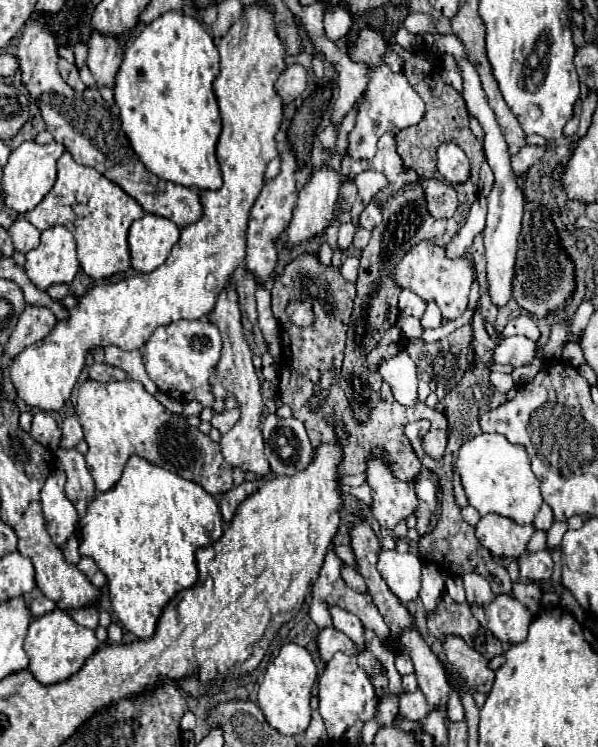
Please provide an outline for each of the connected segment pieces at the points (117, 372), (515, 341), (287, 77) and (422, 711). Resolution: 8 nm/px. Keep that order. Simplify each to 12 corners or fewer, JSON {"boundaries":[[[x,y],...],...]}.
{"boundaries":[[[88,362],[88,378],[96,382],[126,380],[126,372],[110,364]],[[526,336],[504,338],[496,364],[528,366],[538,346]],[[290,64],[276,80],[284,104],[306,90],[306,68]],[[420,690],[400,696],[400,716],[422,720],[434,708]]]}

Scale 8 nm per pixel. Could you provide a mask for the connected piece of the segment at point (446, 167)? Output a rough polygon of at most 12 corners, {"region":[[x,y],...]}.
{"region":[[446,142],[438,152],[438,172],[454,186],[470,176],[470,160]]}

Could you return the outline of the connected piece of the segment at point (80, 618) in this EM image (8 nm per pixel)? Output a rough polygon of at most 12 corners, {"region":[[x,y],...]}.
{"region":[[98,608],[72,610],[78,624],[92,630],[98,628]]}

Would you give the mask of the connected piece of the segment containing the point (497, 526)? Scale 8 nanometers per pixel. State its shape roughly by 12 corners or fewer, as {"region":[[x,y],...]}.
{"region":[[488,514],[476,538],[498,558],[518,558],[532,524]]}

